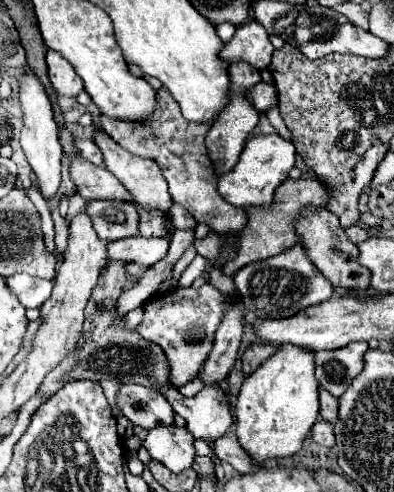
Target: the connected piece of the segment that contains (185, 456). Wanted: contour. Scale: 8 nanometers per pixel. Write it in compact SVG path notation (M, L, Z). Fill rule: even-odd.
M157 426L157 430L149 430L143 446L149 450L153 460L161 462L173 474L181 474L183 470L193 466L193 440L193 434L189 434L189 430L185 428Z

